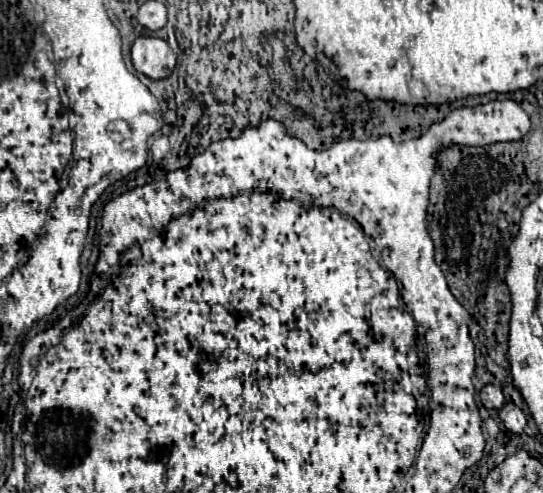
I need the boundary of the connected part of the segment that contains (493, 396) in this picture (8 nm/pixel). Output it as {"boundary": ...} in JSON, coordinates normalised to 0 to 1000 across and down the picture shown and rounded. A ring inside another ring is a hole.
{"boundary":[[[899,779],[899,783],[888,787],[884,811],[888,811],[888,819],[891,819],[899,832],[902,832],[902,828],[924,828],[924,819],[928,819],[924,791],[913,787],[913,783],[906,783],[906,779]]]}

